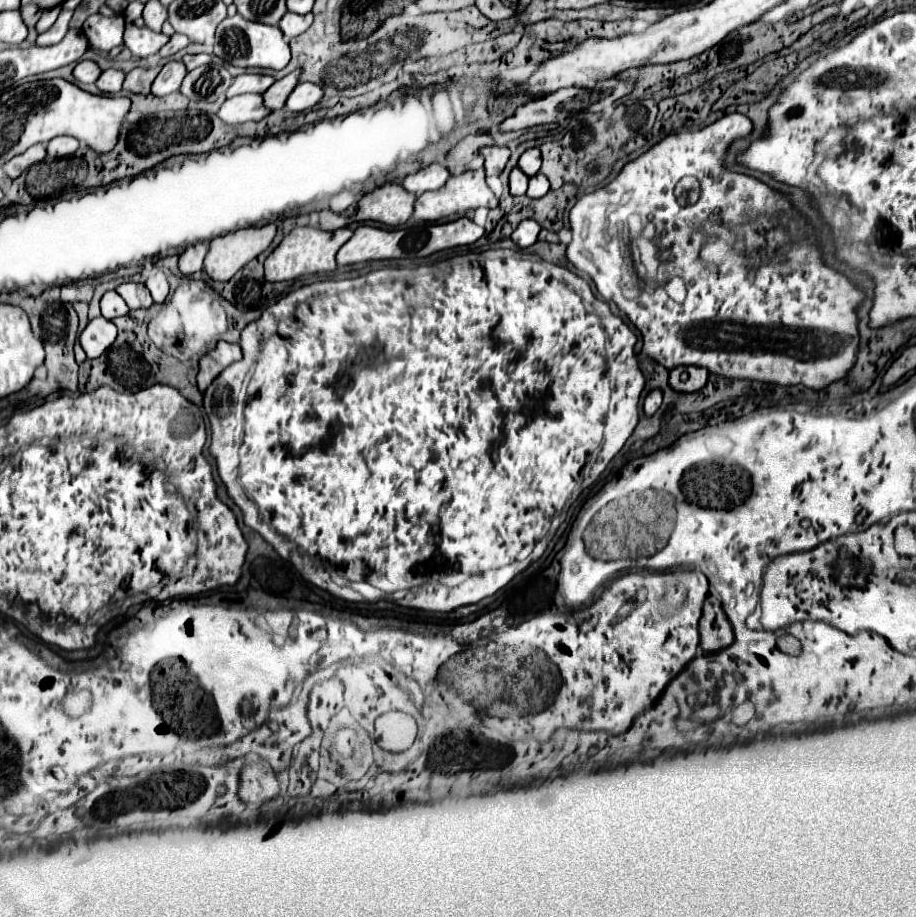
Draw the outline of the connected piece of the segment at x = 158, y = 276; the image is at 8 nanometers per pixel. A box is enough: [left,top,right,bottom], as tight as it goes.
[145,271,169,303]

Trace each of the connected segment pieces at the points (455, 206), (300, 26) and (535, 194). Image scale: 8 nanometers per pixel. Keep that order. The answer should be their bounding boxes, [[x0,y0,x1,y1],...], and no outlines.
[[413,171,499,221],[279,11,313,41],[527,173,549,199]]

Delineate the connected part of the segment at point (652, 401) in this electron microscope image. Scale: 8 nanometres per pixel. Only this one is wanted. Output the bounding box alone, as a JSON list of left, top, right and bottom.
[643,391,663,415]

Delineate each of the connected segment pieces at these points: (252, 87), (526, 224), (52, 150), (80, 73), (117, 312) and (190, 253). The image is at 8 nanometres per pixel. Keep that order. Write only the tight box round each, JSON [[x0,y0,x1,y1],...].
[[227,75,273,97],[511,219,541,247],[46,137,79,161],[73,61,101,83],[101,291,129,319],[179,243,207,275]]

